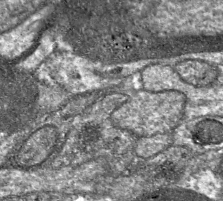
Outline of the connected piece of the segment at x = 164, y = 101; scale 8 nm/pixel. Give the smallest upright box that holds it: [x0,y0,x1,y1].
[111,89,185,138]

